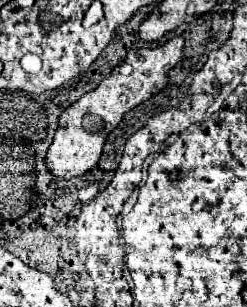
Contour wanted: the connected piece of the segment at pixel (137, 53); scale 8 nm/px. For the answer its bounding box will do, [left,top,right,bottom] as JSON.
[47,37,183,179]

